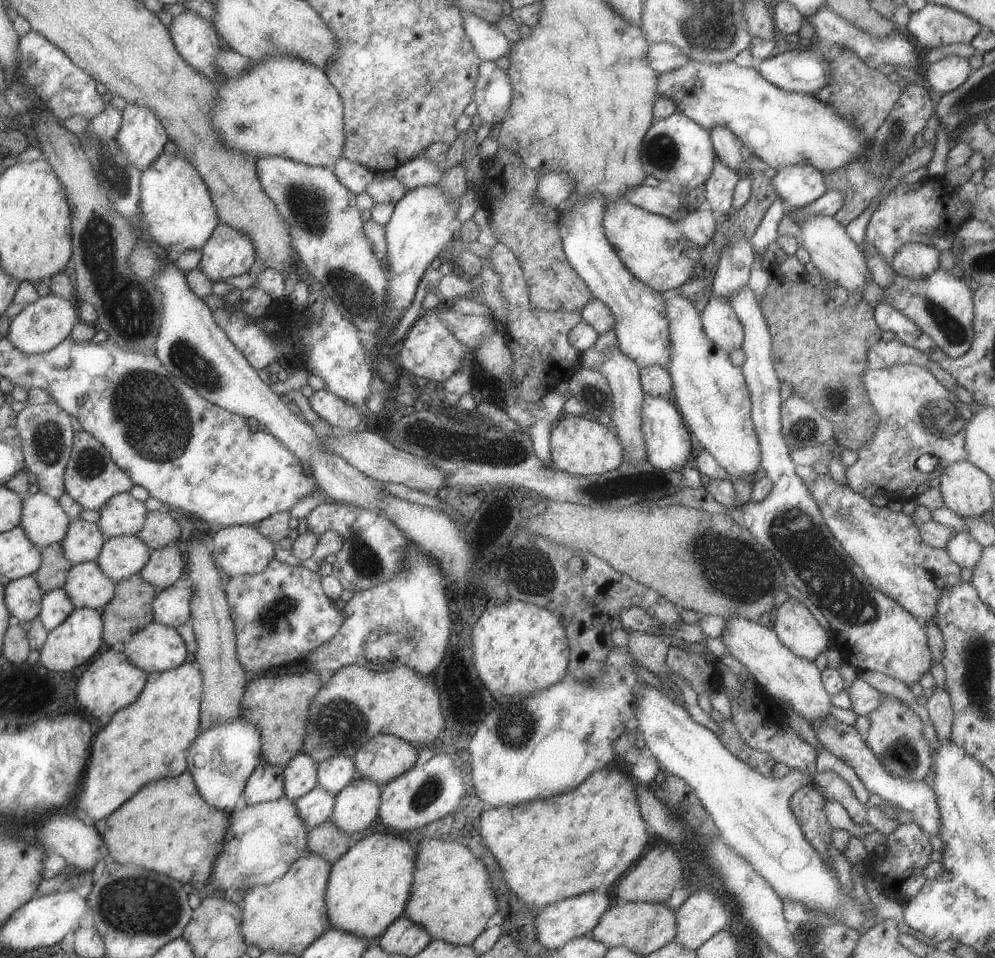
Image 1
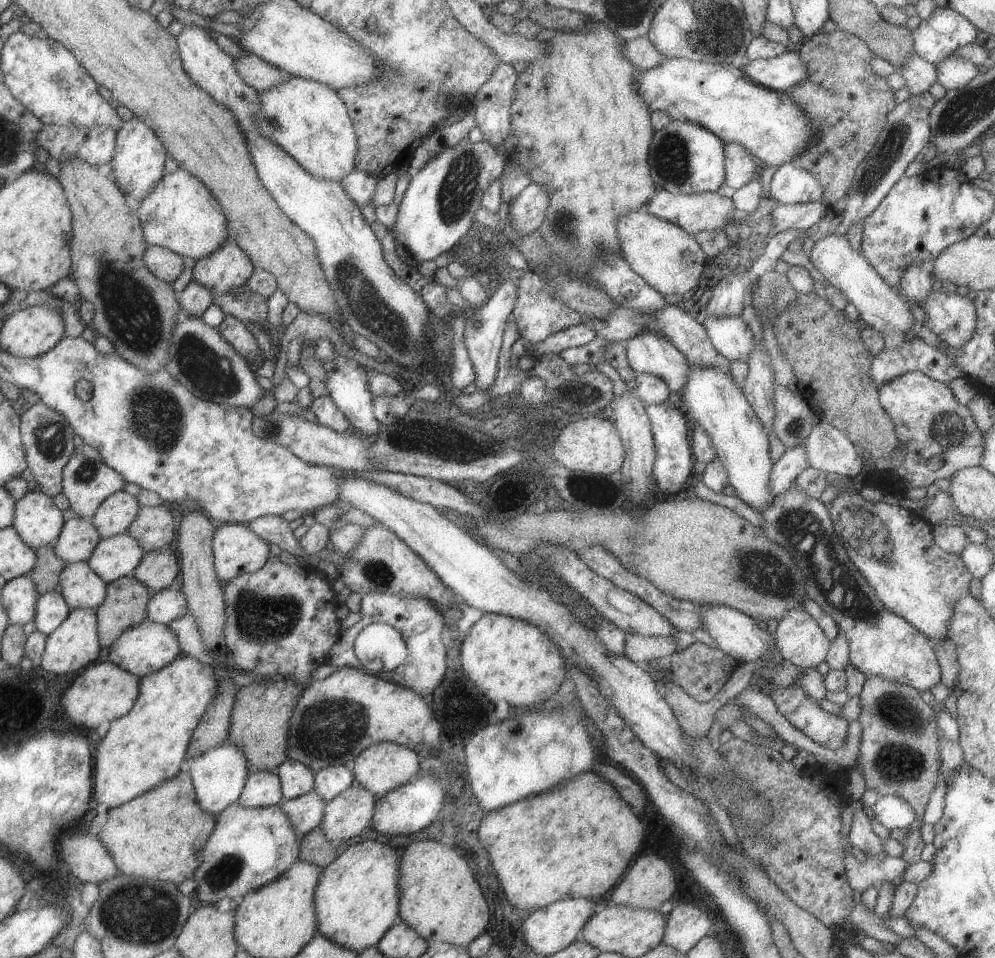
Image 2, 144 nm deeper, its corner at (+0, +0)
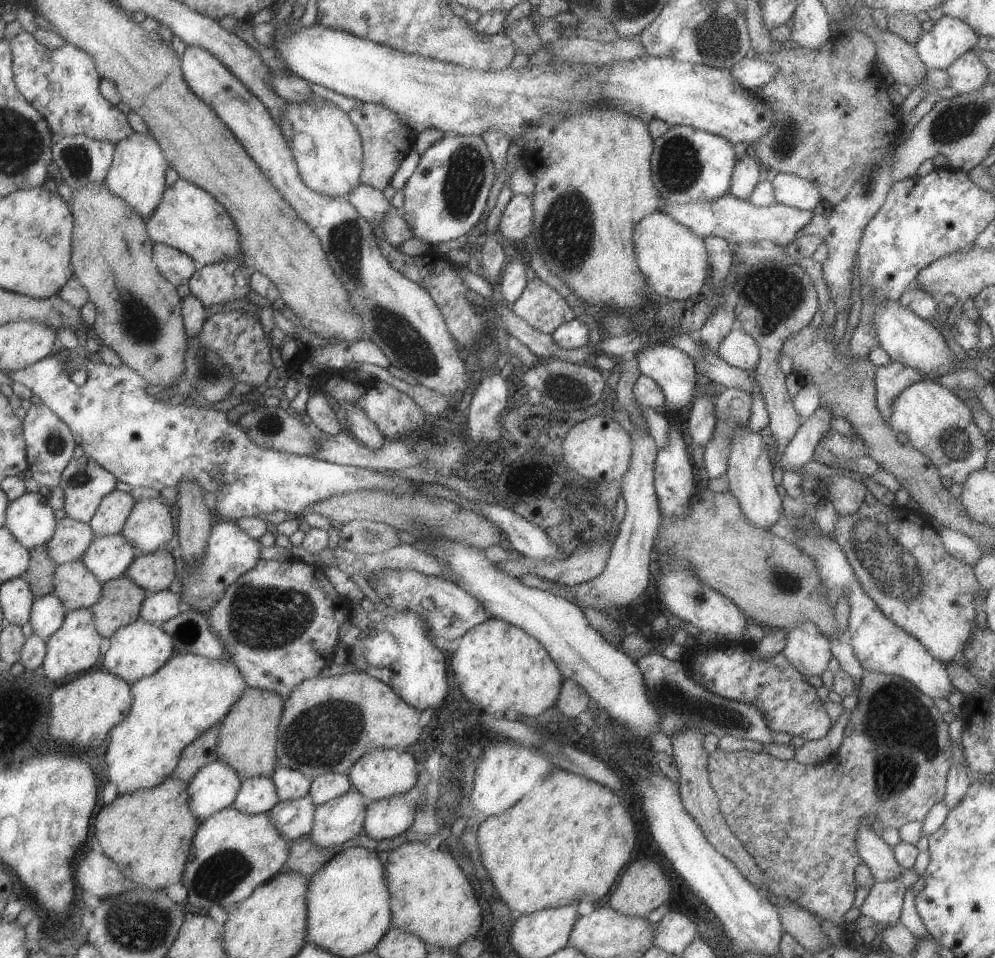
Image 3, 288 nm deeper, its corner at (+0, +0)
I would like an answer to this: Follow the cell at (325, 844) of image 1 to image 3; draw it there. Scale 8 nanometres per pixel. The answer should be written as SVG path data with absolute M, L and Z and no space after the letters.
M309 836L293 840L289 844L291 848L289 848L289 858L285 862L285 870L299 872L309 880L325 866L327 858L321 854L321 848L315 846Z

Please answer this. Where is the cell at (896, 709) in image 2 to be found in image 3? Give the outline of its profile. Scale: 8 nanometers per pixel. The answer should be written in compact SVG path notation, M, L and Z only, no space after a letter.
M863 670L857 704L845 726L843 742L825 762L803 766L793 758L779 760L765 752L723 752L717 748L709 754L709 782L719 798L727 828L751 854L765 878L791 902L815 914L817 920L841 924L841 918L853 906L853 870L861 864L855 852L855 830L863 822L897 830L905 822L923 822L929 808L945 798L947 772L951 768L951 736L947 728L949 724L941 720L933 698L919 692L905 678Z

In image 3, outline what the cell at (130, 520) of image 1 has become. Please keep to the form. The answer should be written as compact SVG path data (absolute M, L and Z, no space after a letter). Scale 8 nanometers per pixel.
M119 490L109 492L101 504L97 506L97 514L89 520L89 526L97 538L123 534L123 526L127 516L131 514L135 500Z

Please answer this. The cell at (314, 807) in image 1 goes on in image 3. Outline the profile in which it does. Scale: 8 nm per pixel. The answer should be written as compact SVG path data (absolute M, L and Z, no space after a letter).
M311 794L299 798L299 800L287 800L275 804L267 814L271 816L271 822L275 824L277 832L287 840L299 840L307 838L313 828L313 814L315 814L315 802L311 800Z

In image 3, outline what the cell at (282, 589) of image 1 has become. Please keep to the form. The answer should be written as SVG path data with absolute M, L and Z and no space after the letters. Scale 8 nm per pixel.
M289 558L287 562L259 560L253 570L227 586L219 602L207 612L207 618L213 636L223 642L227 658L237 666L247 686L275 692L287 702L303 680L317 678L319 670L331 664L333 648L339 644L339 626L351 620L351 608L353 602L335 592L321 566L309 566L299 558Z

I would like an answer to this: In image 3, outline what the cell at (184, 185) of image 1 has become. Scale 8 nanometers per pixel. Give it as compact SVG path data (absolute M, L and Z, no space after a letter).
M177 178L171 186L165 186L161 204L157 204L153 214L143 220L145 220L149 240L153 244L165 244L169 248L183 252L185 256L195 260L197 268L221 260L239 260L241 256L239 232L229 212L207 190L183 178Z

